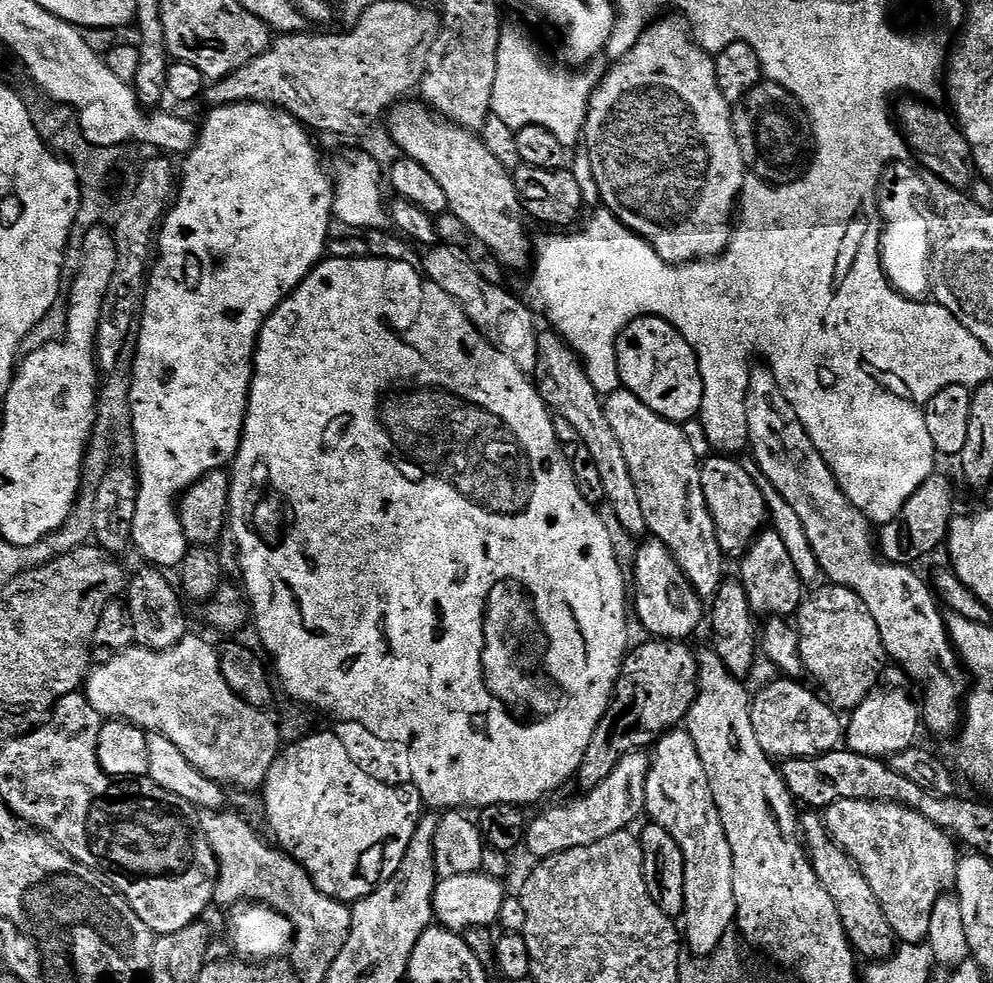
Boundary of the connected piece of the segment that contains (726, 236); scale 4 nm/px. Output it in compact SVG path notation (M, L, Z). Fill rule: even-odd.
M672 20L649 23L634 47L613 63L616 65L601 78L600 84L598 80L588 103L582 137L582 148L588 151L588 168L592 171L592 180L596 183L600 204L611 211L630 231L643 236L646 243L657 252L658 257L664 259L667 264L690 264L715 258L728 247L734 231L734 213L737 211L740 191L746 179L746 165L732 129L732 108L726 98L722 98L722 90L718 90L716 61L709 53L701 50L699 44L692 39L689 29L683 23L680 24L675 24Z

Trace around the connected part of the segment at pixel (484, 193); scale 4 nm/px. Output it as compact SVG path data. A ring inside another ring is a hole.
M400 102L387 113L388 132L407 159L430 170L438 186L446 190L448 211L454 213L496 255L505 269L520 268L530 260L528 232L524 229L525 213L511 171L503 168L475 131L453 124L451 120L433 112L427 104Z

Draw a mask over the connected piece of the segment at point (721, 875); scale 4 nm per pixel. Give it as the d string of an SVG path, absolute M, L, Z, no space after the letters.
M669 730L655 741L650 752L648 777L646 778L646 798L644 807L651 823L670 830L674 842L684 855L684 914L682 917L682 936L693 948L697 957L703 958L711 954L722 942L722 938L733 927L736 918L734 902L734 862L730 854L730 842L726 838L726 830L722 826L722 818L718 814L718 806L714 802L714 794L708 785L706 770L702 766L702 758L698 758L698 750L694 746L694 738L686 730Z

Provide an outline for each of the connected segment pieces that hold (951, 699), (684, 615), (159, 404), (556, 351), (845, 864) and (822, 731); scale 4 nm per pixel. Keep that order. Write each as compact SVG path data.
M756 366L751 370L749 390L746 394L746 425L749 427L747 447L750 451L752 450L752 456L756 459L757 465L755 465L755 467L769 480L774 490L785 500L790 508L794 510L795 514L798 514L798 520L801 522L802 530L804 531L803 539L806 541L806 547L817 556L817 562L821 573L833 584L852 588L853 591L862 598L862 602L864 602L867 609L870 610L870 617L874 618L874 621L878 624L878 631L882 636L882 642L885 643L885 650L888 654L889 661L891 661L893 665L903 668L904 674L908 677L909 681L916 682L916 680L924 680L924 700L922 696L923 727L927 729L927 731L929 728L932 732L950 732L952 730L954 732L962 722L962 705L965 703L966 697L970 691L970 677L964 665L960 663L960 657L956 655L956 649L952 646L952 640L948 636L946 616L942 611L941 605L938 603L937 597L934 595L933 589L929 587L929 585L927 588L927 586L924 585L923 578L920 577L918 573L912 572L916 570L903 564L887 563L878 555L878 548L874 543L873 525L852 505L850 498L846 498L846 494L840 488L840 483L836 481L836 476L830 470L830 466L822 458L822 454L816 449L814 442L810 442L810 434L806 434L806 430L803 428L798 414L794 414L794 406L790 406L790 402L786 400L786 394L783 392L782 387L778 386L778 378L774 378L771 368L767 366L761 366L761 368Z
M648 538L643 541L644 545L636 552L636 561L632 564L632 572L630 568L630 576L636 579L636 604L634 600L634 616L640 619L642 627L648 631L647 635L652 638L661 640L679 640L687 641L688 635L706 620L706 604L701 599L699 593L696 592L694 586L688 580L683 570L679 568L678 562L670 554L670 550L662 541L655 538Z
M247 102L242 104L221 104L211 109L212 113L204 120L204 125L201 123L198 128L198 135L196 138L196 145L192 147L192 151L183 157L184 163L184 177L181 175L178 180L178 191L174 196L174 203L169 207L159 229L158 229L158 255L155 257L154 263L150 268L150 275L148 278L148 286L144 294L144 307L142 315L138 320L138 335L134 340L134 359L131 361L133 366L132 372L132 389L130 390L129 398L132 400L132 424L130 429L130 436L136 439L136 464L138 469L138 479L140 482L140 493L136 499L136 509L134 510L134 526L132 527L132 544L137 548L142 555L145 556L149 565L155 566L161 570L179 569L180 564L184 560L184 555L188 553L189 542L186 534L182 530L182 522L180 521L180 514L178 511L178 497L190 487L196 480L202 479L207 472L214 472L217 469L224 470L231 465L236 458L236 451L240 449L240 439L244 433L244 415L248 412L248 391L252 388L252 362L256 354L256 339L260 337L262 326L268 320L268 315L273 312L282 301L293 292L305 278L316 269L317 264L325 259L326 249L330 241L330 234L328 234L328 227L334 224L334 213L332 211L332 190L334 187L333 177L324 169L324 164L320 161L320 152L316 149L316 144L313 133L305 128L296 117L290 115L289 112L283 112L280 108L274 108L271 104L249 104Z
M541 331L537 338L536 391L556 416L566 418L566 422L582 434L582 442L586 442L586 450L590 450L590 458L594 466L598 466L598 474L602 477L604 500L612 507L621 530L643 537L648 532L646 514L642 514L642 502L638 502L636 483L630 474L630 466L626 466L626 454L622 454L622 445L614 430L610 430L610 422L606 422L602 397L590 384L580 356L569 348L561 335L549 331Z
M816 810L805 813L805 816L803 813L799 817L802 843L808 850L814 874L818 874L818 882L822 882L822 886L826 886L826 894L834 898L834 906L838 910L838 918L842 918L842 930L848 943L868 962L879 962L891 956L898 947L898 941L892 933L890 922L886 922L886 914L882 914L882 906L874 890L870 890L870 882L866 882L856 862L850 859L844 847L830 834L823 815Z
M779 678L751 697L754 734L758 734L758 746L767 756L820 756L841 747L842 720L837 710L827 699L816 697L800 683L804 682L796 678Z

